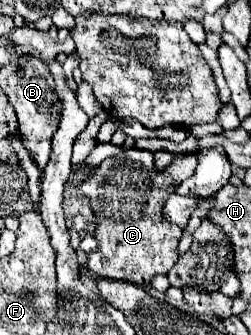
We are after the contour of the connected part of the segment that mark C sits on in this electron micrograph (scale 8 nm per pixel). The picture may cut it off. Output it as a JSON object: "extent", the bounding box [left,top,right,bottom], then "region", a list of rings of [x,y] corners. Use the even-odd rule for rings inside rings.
{"extent":[82,152,197,286],"region":[[[126,152],[112,158],[106,158],[92,176],[88,176],[82,182],[82,192],[90,200],[90,208],[96,216],[96,230],[94,238],[98,240],[98,248],[88,254],[88,270],[96,272],[98,276],[116,278],[134,282],[138,286],[148,286],[150,280],[158,274],[168,274],[168,270],[178,262],[178,240],[182,236],[182,230],[168,222],[162,216],[162,208],[166,198],[180,186],[180,182],[192,176],[197,166],[197,157],[193,153],[184,153],[183,162],[177,163],[175,154],[173,163],[166,170],[158,170],[154,166],[154,156],[150,152]]]}

